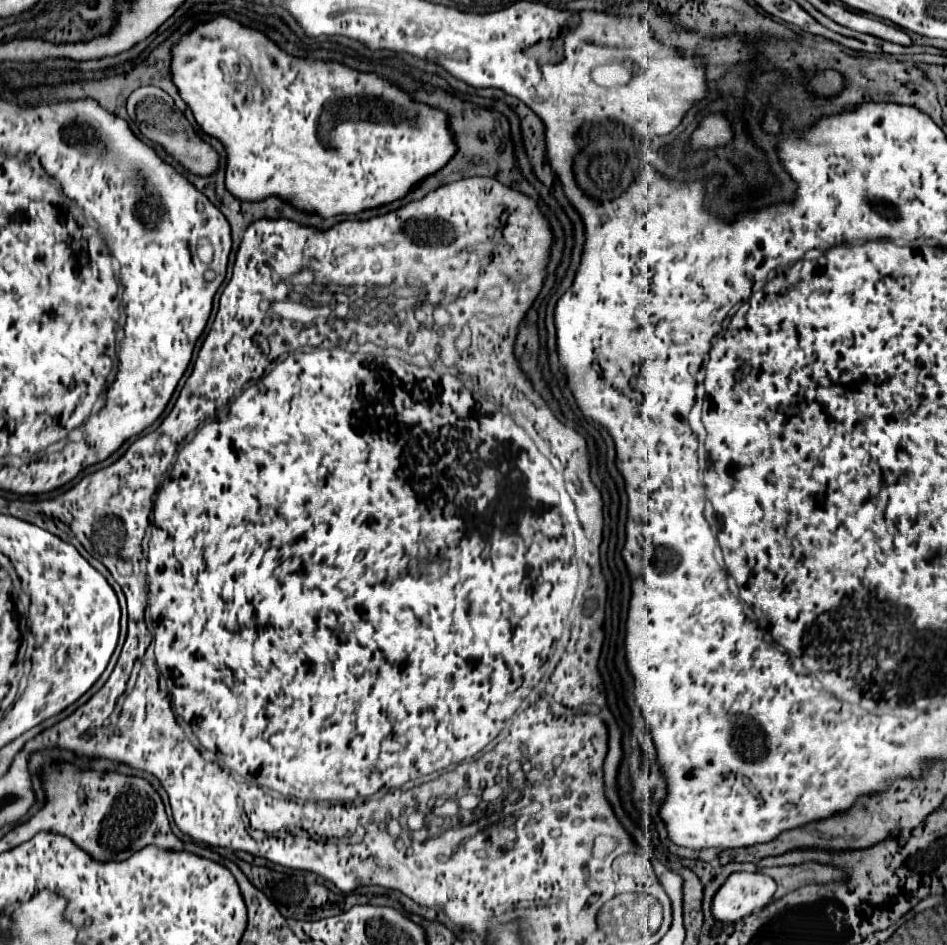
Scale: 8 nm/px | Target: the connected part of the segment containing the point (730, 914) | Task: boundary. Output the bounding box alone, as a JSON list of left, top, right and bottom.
[713,871,775,923]

